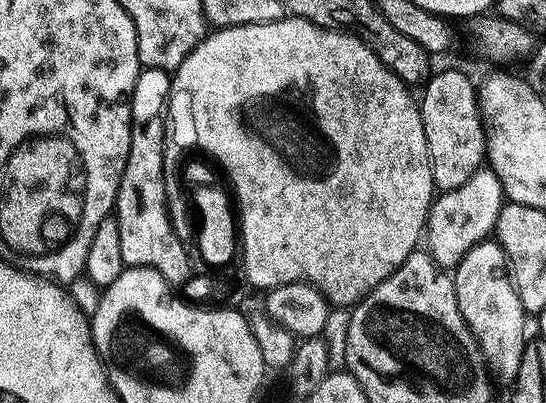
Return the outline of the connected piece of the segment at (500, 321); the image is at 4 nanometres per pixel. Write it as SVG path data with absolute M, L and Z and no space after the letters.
M489 238L475 244L456 265L454 279L458 310L480 346L480 354L484 358L485 365L495 375L497 372L502 379L508 382L515 381L526 343L526 335L524 336L526 313L516 288L512 285L508 259L504 257L504 252L495 239Z

